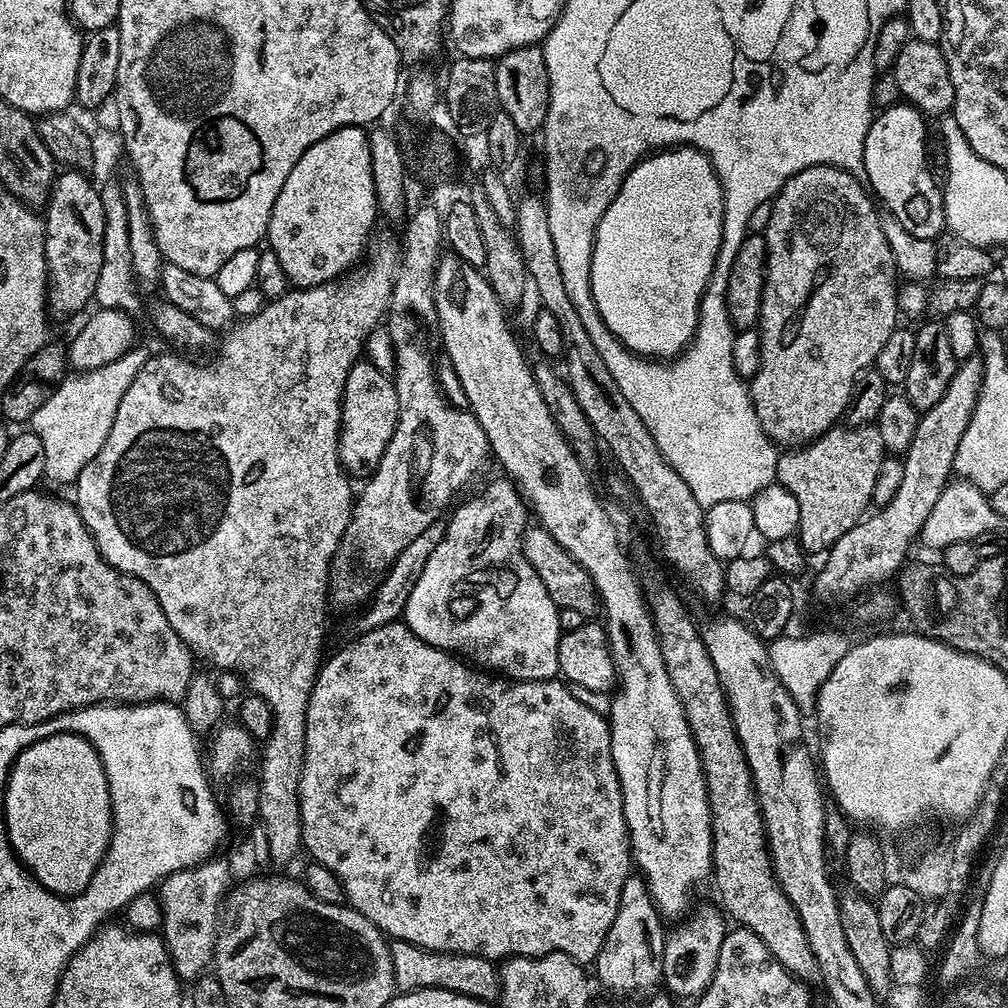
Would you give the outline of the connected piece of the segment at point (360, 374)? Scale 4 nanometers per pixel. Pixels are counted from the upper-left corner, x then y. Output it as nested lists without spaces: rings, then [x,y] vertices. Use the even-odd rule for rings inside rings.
[[[357,362],[350,370],[344,387],[344,403],[340,405],[340,462],[349,473],[371,473],[383,456],[383,451],[394,434],[399,418],[399,402],[395,394],[393,381],[383,372],[379,372],[370,362]]]

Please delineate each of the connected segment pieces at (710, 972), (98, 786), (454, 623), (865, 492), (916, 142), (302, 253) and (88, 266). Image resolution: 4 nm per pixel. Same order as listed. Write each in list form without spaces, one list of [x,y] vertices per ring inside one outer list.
[[[716,907],[717,909],[698,908],[683,923],[676,926],[681,926],[681,928],[676,928],[673,932],[671,929],[664,941],[662,984],[663,987],[668,987],[669,989],[665,989],[676,998],[681,998],[680,996],[689,996],[689,998],[703,996],[714,978],[716,967],[718,966],[718,958],[722,950],[722,942],[730,931],[729,925],[724,925],[726,916],[719,907]]]
[[[57,732],[55,736],[34,742],[13,762],[2,800],[2,826],[8,832],[12,851],[33,878],[55,896],[76,896],[86,890],[110,846],[114,827],[110,786],[96,747],[86,737],[69,732]]]
[[[503,479],[494,481],[481,496],[476,496],[469,504],[462,505],[453,514],[452,520],[447,521],[448,529],[442,542],[438,542],[438,546],[434,546],[434,554],[430,554],[430,558],[426,562],[426,570],[422,570],[422,578],[418,578],[414,582],[414,590],[410,590],[410,602],[406,602],[406,610],[402,620],[415,636],[422,638],[427,644],[442,648],[446,652],[459,654],[471,661],[473,665],[484,670],[491,670],[501,677],[509,680],[555,680],[560,676],[556,651],[562,635],[558,622],[558,609],[550,598],[550,594],[546,594],[546,586],[542,586],[542,578],[538,578],[538,574],[524,556],[524,532],[530,524],[528,521],[528,516],[530,520],[530,512],[526,507],[526,501],[511,479]]]
[[[833,426],[829,432],[823,432],[799,450],[788,450],[776,461],[775,483],[780,484],[797,499],[798,511],[801,515],[798,529],[798,539],[805,553],[827,553],[829,548],[846,534],[846,530],[859,524],[862,517],[869,511],[874,494],[874,481],[878,479],[878,466],[882,466],[885,458],[882,434],[874,426],[853,428],[851,426]]]
[[[907,103],[883,109],[866,134],[863,175],[868,176],[866,184],[875,199],[888,207],[887,215],[893,216],[914,238],[932,242],[946,225],[942,188],[939,183],[936,185],[924,157],[924,123],[925,117]]]
[[[360,126],[339,128],[314,142],[314,146],[298,158],[294,170],[290,170],[290,178],[286,178],[270,214],[266,244],[278,256],[278,262],[295,287],[313,288],[343,277],[359,261],[356,259],[365,255],[376,220],[378,209],[371,174],[368,132]]]
[[[64,170],[57,175],[55,182],[52,184],[52,193],[48,196],[48,203],[46,205],[46,213],[43,217],[44,222],[44,261],[48,264],[48,311],[53,317],[56,316],[72,316],[75,312],[80,312],[89,303],[93,303],[93,296],[95,294],[95,286],[98,283],[99,271],[102,270],[103,264],[103,210],[102,198],[100,197],[99,187],[94,183],[91,184],[87,180],[85,173],[80,170]]]

